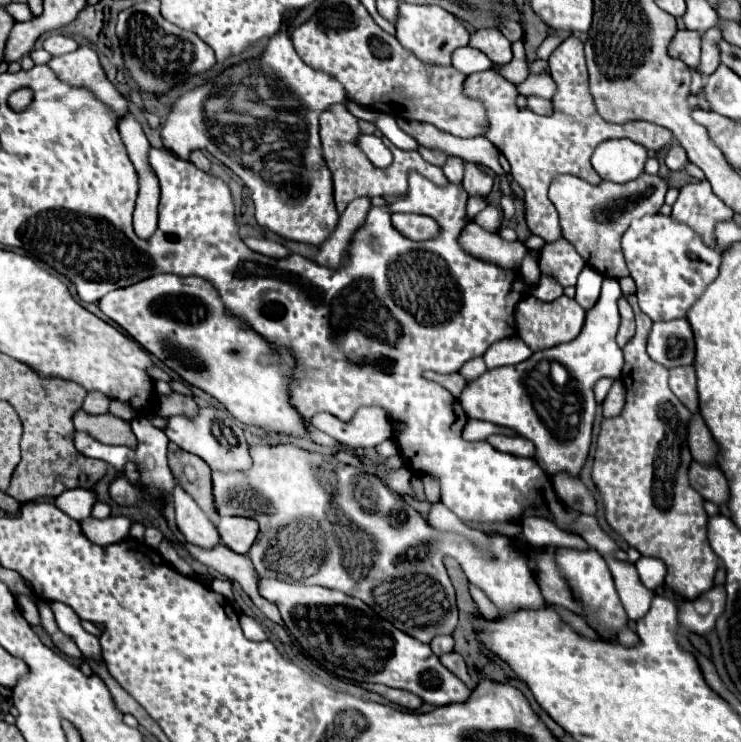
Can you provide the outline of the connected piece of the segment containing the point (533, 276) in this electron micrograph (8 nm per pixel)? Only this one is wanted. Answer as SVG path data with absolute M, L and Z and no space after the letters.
M529 254L523 258L519 272L521 272L523 280L525 280L529 286L533 286L533 284L539 280L539 274L541 274L537 260L533 260L533 256L529 256Z

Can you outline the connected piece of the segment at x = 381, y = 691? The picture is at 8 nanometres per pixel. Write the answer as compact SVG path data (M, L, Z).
M365 684L365 688L371 692L377 692L379 696L387 698L389 702L395 702L395 704L409 708L409 710L417 710L423 704L423 700L419 696L415 696L413 692L407 692L407 690L395 690L395 688L383 686L383 684Z

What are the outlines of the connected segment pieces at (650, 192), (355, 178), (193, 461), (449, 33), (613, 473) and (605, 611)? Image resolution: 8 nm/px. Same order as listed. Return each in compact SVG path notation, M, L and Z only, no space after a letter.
M647 172L625 184L601 182L597 186L581 178L575 178L571 174L561 174L555 176L549 186L549 200L555 204L559 214L561 236L575 246L575 250L581 254L585 264L589 264L601 276L619 280L623 276L629 276L619 244L623 232L629 228L629 224L635 218L643 218L645 214L659 212L665 202L667 190L669 184L663 176L647 174Z
M333 104L331 108L327 108L321 114L321 142L323 142L323 156L327 160L327 166L333 174L333 186L335 186L335 204L337 204L337 212L343 212L343 208L359 198L359 196L401 196L407 192L407 172L409 170L417 170L419 174L423 174L425 178L429 178L433 184L449 184L447 178L443 176L443 170L439 166L433 166L429 162L425 162L421 158L421 154L417 150L409 152L409 150L399 150L395 144L391 144L387 138L385 144L387 148L393 152L393 164L385 170L375 170L373 164L365 158L365 154L359 150L356 140L360 135L358 119L354 117L347 106L341 104Z
M169 444L169 468L177 484L191 494L191 498L207 512L207 516L217 524L219 514L211 500L211 468L195 454L181 450L177 444Z
M399 4L399 16L397 16L397 38L399 42L419 56L423 62L433 62L433 64L451 64L451 52L459 46L469 44L469 32L467 28L447 10L441 6L413 6L413 4Z
M627 296L629 304L633 306L633 312L635 312L635 322L637 322L637 334L635 338L623 348L623 354L625 354L625 366L623 366L623 374L621 374L621 380L627 388L627 402L625 402L625 408L619 416L611 418L611 420L603 420L601 424L601 432L599 432L599 438L597 438L597 452L595 452L595 462L593 462L593 470L591 470L591 478L603 498L603 510L605 510L605 520L607 524L635 550L641 552L641 556L649 556L649 558L659 558L665 562L667 566L667 576L665 576L665 586L669 590L673 590L677 596L685 598L685 600L693 600L695 596L707 592L711 586L713 586L713 578L715 578L715 572L719 568L719 558L713 554L711 546L707 544L707 514L703 510L703 498L699 496L699 492L695 492L691 486L689 486L689 480L687 480L687 468L689 464L693 462L691 458L691 452L687 448L687 420L691 418L691 412L679 402L679 398L671 392L669 384L667 384L667 378L669 378L669 370L663 368L661 364L655 364L647 352L645 352L645 344L647 344L647 332L651 332L651 324L653 320L647 320L647 316L643 316L643 312L639 310L637 306L637 296Z
M559 548L555 554L555 560L557 560L561 574L573 588L575 596L583 602L589 620L599 622L605 628L613 628L615 632L619 632L623 626L627 626L627 614L625 614L621 600L615 592L615 584L613 584L609 566L599 552L595 552L595 550L593 552L577 552L577 550L569 550L569 548Z

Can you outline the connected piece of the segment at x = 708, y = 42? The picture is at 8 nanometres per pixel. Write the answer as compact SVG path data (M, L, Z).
M711 28L705 36L703 36L703 46L701 46L701 62L695 68L699 74L709 76L717 70L719 66L719 48L717 48L717 40L721 40L719 36L719 28Z

